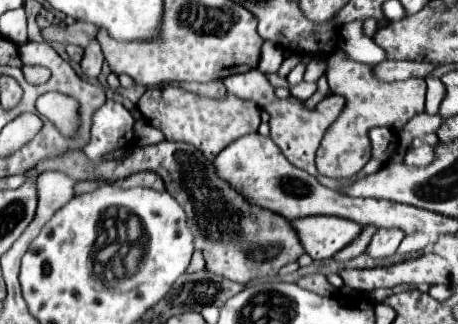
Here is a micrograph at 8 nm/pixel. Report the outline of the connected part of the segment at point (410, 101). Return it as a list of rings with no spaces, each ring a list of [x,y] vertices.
[[[342,49],[334,51],[326,59],[326,63],[326,79],[330,85],[330,93],[342,95],[346,99],[346,107],[340,113],[340,117],[332,123],[332,127],[326,131],[316,153],[316,167],[318,173],[326,177],[348,179],[354,177],[370,159],[370,127],[392,127],[400,131],[414,115],[424,111],[426,83],[418,77],[386,83],[374,75],[374,69],[370,65],[348,59],[348,55]]]

